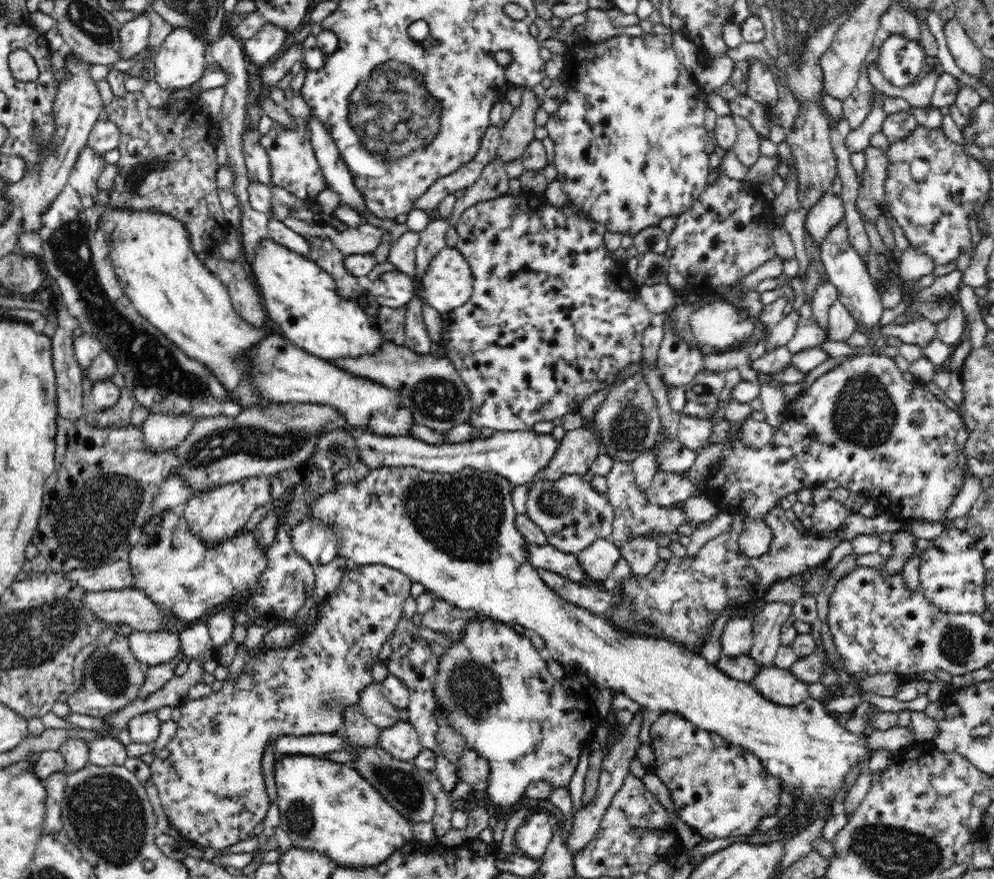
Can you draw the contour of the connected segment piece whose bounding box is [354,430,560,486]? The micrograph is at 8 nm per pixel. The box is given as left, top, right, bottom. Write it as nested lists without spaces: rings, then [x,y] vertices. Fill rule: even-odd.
[[[531,430],[494,431],[494,434],[486,438],[475,435],[472,439],[460,443],[449,442],[442,445],[427,444],[414,437],[388,438],[363,432],[356,432],[354,438],[363,462],[373,470],[390,466],[414,466],[428,473],[451,474],[470,468],[504,477],[516,486],[527,485],[534,479],[550,462],[556,447],[560,444],[550,433],[536,434]]]

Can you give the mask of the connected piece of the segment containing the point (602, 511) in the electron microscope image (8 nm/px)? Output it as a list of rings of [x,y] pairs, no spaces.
[[[562,474],[560,478],[536,479],[526,496],[525,515],[540,528],[546,543],[560,552],[577,555],[596,540],[610,540],[613,534],[614,507],[606,493],[592,487],[578,474]]]

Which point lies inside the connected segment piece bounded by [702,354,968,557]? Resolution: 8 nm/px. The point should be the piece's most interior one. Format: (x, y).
(861, 424)

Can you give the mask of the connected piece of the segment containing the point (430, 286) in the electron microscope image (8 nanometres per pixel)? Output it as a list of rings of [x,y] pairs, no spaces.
[[[443,248],[421,278],[426,302],[440,313],[466,304],[473,293],[473,274],[455,248]]]

